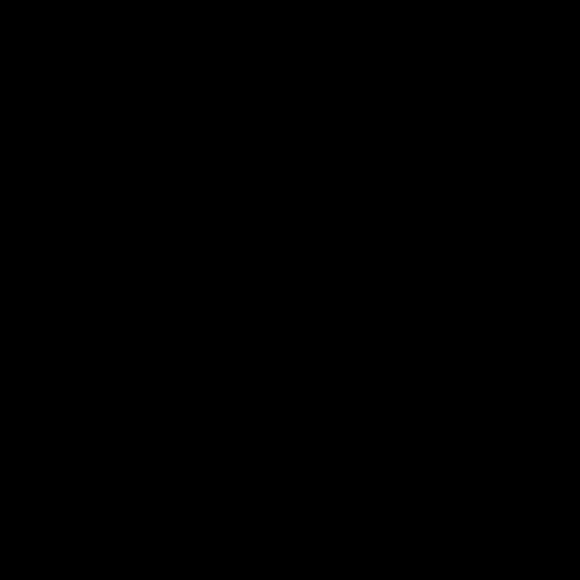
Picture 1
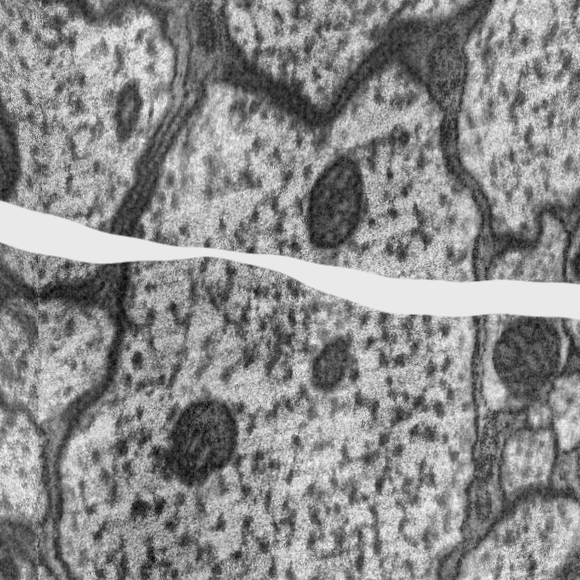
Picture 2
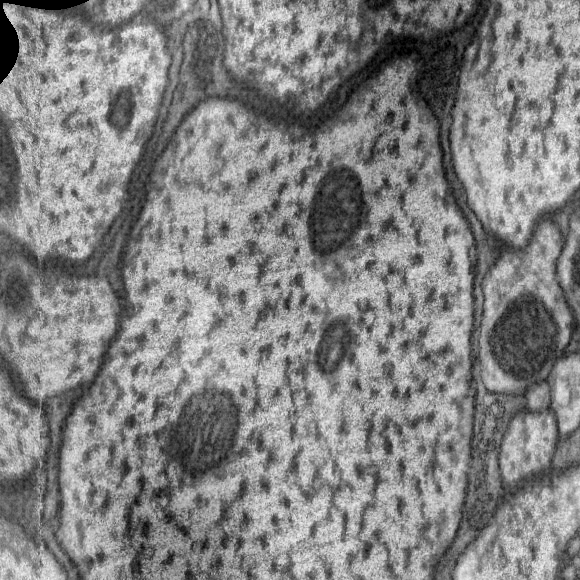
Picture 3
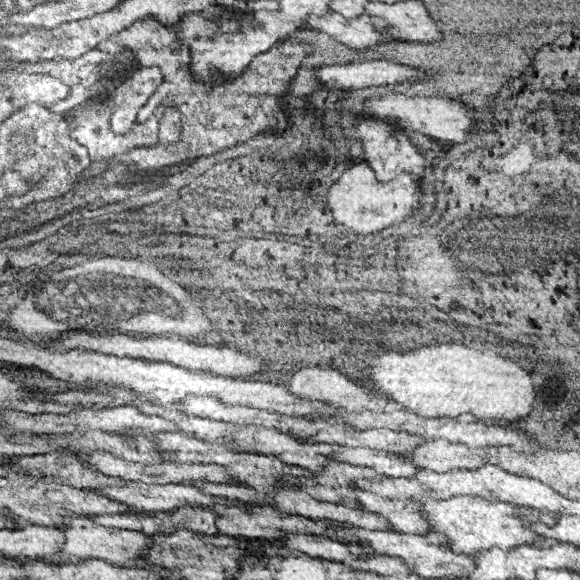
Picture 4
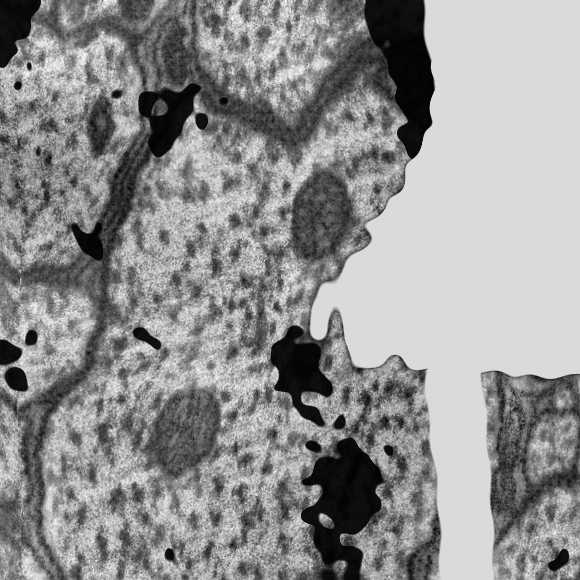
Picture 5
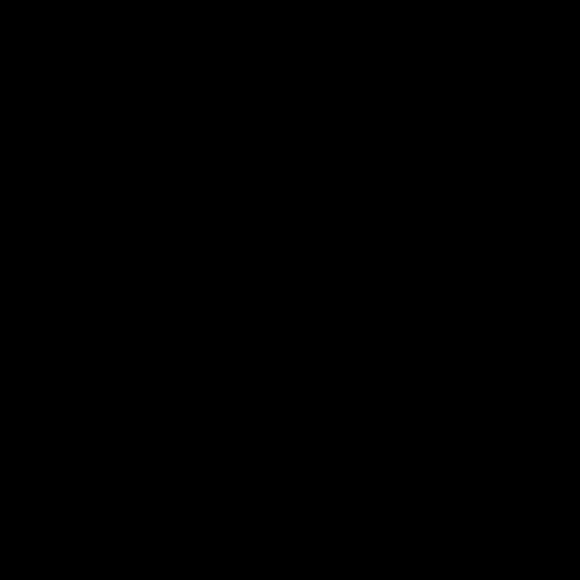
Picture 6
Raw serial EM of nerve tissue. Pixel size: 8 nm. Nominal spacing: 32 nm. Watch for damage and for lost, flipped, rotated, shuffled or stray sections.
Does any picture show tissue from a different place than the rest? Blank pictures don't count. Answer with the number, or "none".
4

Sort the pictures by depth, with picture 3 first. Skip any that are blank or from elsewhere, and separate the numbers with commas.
3, 5, 2

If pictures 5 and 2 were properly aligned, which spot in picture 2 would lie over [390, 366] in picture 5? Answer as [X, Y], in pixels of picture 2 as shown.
[419, 380]

